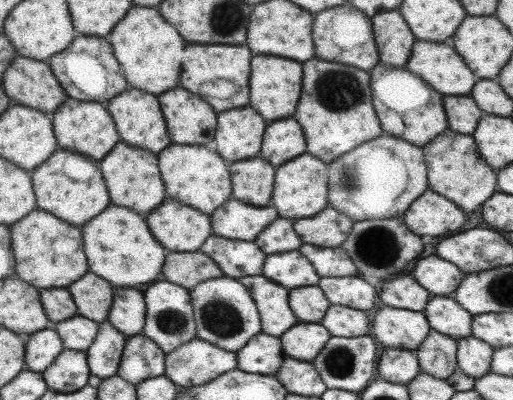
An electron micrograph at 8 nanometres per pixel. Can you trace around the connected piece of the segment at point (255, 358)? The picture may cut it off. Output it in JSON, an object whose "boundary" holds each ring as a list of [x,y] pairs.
{"boundary":[[[262,332],[252,336],[235,352],[236,369],[248,374],[273,375],[283,361],[280,341]]]}

